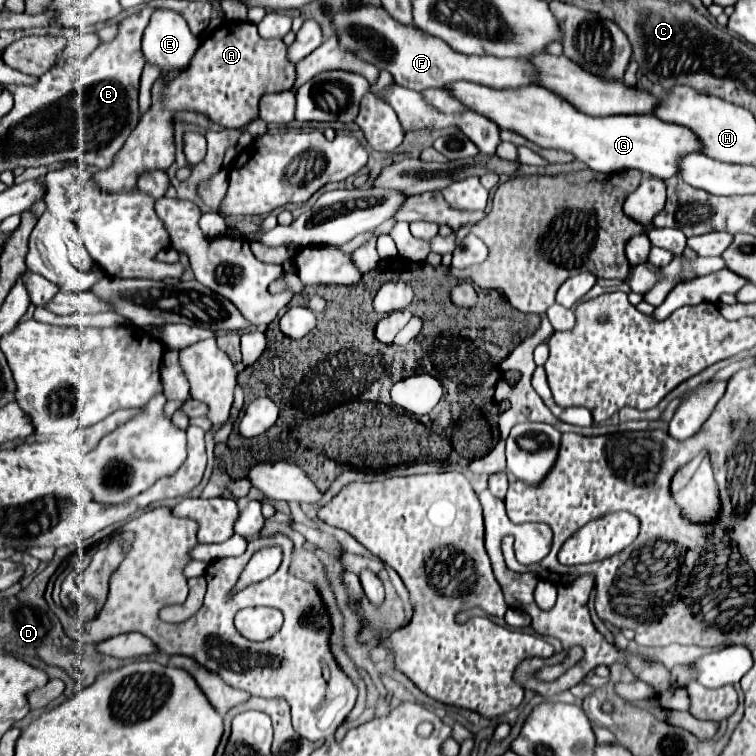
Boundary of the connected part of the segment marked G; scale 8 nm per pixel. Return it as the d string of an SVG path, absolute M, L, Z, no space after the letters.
M459 80L455 84L445 86L457 100L467 108L481 116L487 116L501 130L511 130L521 134L523 138L535 142L541 148L557 148L575 154L577 160L587 164L595 172L611 174L621 168L635 168L643 174L651 174L655 178L667 180L677 174L677 160L685 154L699 152L701 144L693 132L679 124L669 124L659 120L657 116L603 116L593 118L575 110L569 102L549 92L547 88L539 88L535 84L527 88L487 88L481 84L471 84Z

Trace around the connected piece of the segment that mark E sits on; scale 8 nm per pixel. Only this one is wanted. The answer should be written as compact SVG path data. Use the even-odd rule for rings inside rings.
M159 8L151 14L143 34L143 54L147 62L165 72L187 68L197 50L197 38L191 34L185 18L175 10Z

